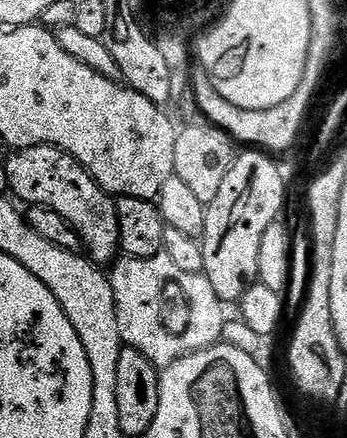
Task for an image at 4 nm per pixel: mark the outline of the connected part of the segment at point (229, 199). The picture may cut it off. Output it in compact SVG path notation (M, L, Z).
M247 150L236 155L234 164L231 165L229 174L225 174L225 182L221 182L221 190L217 190L217 198L206 205L205 230L201 237L203 245L203 275L213 286L217 298L224 302L238 302L244 294L257 283L259 267L257 258L261 254L261 238L265 238L265 230L275 220L280 219L279 211L283 208L283 195L289 191L288 185L281 180L278 163L270 155L259 150Z

